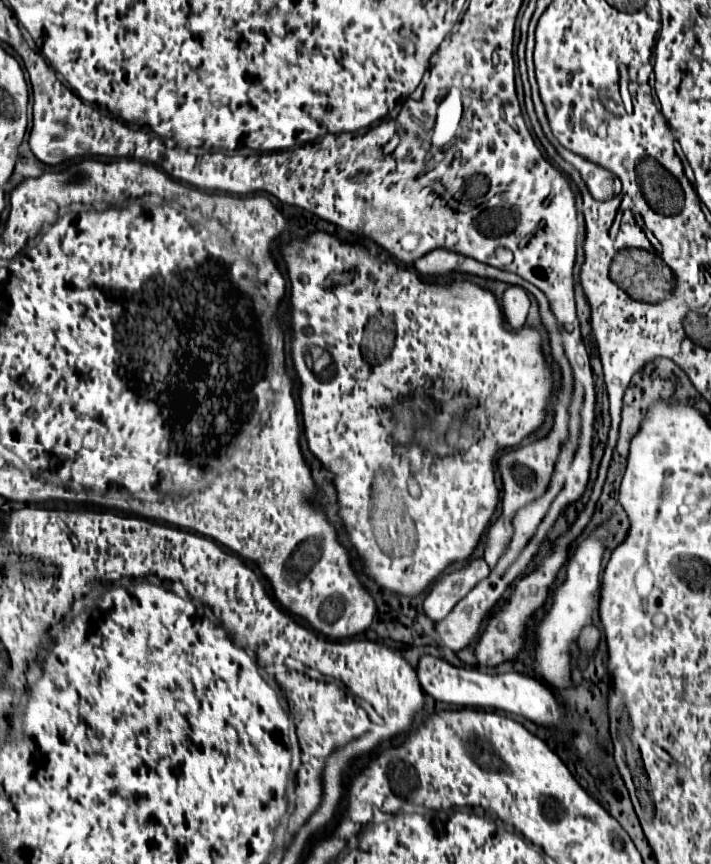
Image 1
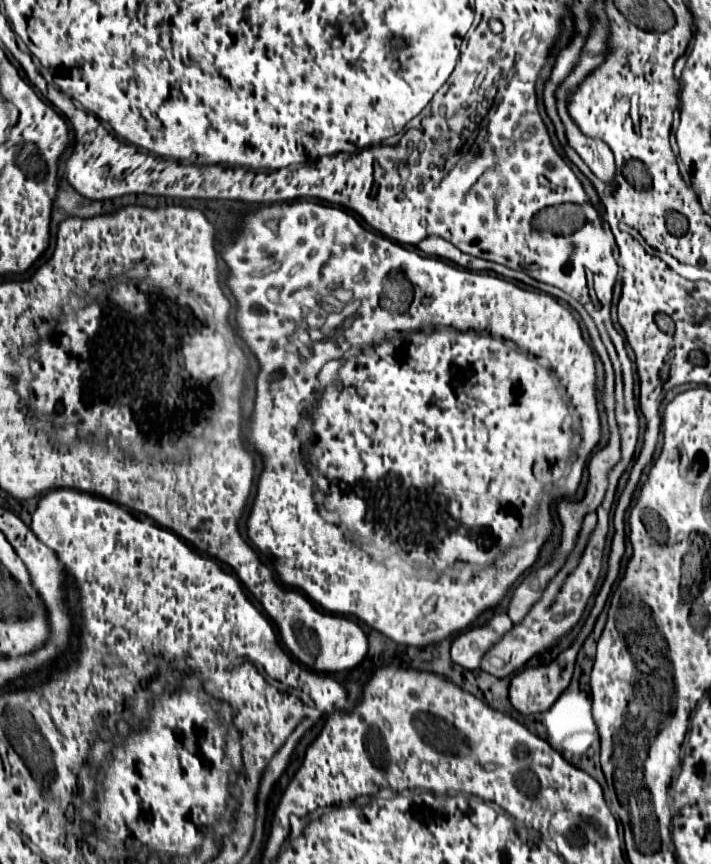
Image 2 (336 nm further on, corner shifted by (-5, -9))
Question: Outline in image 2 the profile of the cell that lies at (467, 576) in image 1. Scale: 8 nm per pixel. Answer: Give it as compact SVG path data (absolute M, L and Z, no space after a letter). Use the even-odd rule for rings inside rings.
M496 612L492 620L482 628L472 628L452 642L452 662L466 670L480 670L482 656L496 644L504 634L512 630L512 620Z

